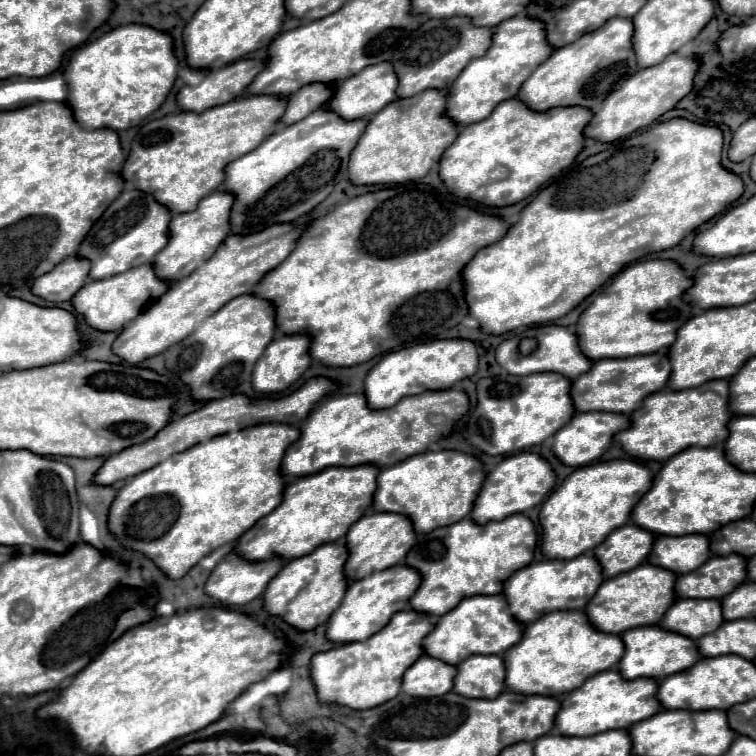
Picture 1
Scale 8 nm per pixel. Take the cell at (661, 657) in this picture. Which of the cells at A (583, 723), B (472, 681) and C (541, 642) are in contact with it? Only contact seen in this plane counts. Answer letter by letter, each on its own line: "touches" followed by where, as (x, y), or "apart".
A: touches (634, 678)
B: apart
C: touches (622, 651)

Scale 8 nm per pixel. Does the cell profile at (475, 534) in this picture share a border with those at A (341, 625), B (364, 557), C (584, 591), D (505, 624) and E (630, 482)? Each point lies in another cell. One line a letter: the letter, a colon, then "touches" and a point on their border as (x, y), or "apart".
A: touches (418, 585)
B: touches (410, 548)
C: touches (513, 574)
D: touches (465, 598)
E: touches (538, 536)

